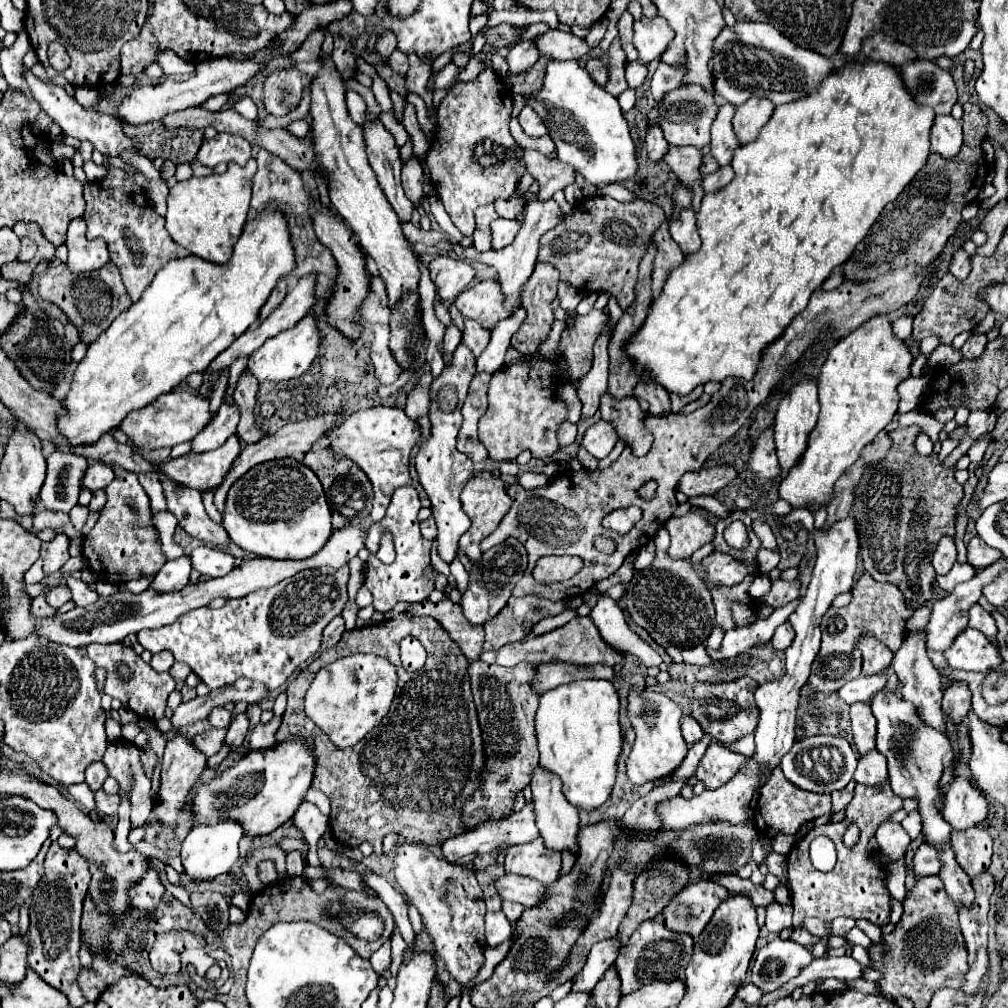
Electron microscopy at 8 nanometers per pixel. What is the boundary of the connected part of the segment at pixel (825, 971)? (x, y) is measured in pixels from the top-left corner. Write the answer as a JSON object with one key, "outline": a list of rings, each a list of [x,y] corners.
{"outline":[[[844,955],[844,957],[820,957],[820,959],[812,961],[812,965],[804,967],[798,977],[784,983],[780,989],[776,989],[772,993],[764,993],[764,997],[754,1005],[760,1005],[760,1007],[770,1005],[772,1001],[778,1001],[780,997],[792,995],[792,991],[796,987],[804,987],[808,981],[818,981],[818,979],[826,979],[826,977],[848,979],[848,981],[850,979],[862,979],[864,977],[864,967],[858,961],[854,961],[850,955]]]}

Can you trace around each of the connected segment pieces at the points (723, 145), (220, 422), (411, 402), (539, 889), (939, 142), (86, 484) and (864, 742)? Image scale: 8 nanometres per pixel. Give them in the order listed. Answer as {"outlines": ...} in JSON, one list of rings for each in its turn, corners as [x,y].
{"outlines":[[[[724,103],[718,109],[718,115],[712,123],[710,151],[720,165],[728,165],[732,161],[734,149],[740,147],[740,141],[736,141],[736,135],[734,135],[734,129],[732,129],[734,113],[736,113],[736,107],[732,103]]],[[[222,403],[218,413],[214,415],[212,423],[206,429],[202,429],[196,435],[196,439],[192,439],[190,453],[204,453],[204,451],[212,451],[212,449],[220,447],[230,435],[236,433],[238,419],[240,419],[238,407]]],[[[424,373],[418,381],[418,385],[410,391],[408,399],[406,399],[406,407],[404,407],[404,413],[410,417],[410,419],[416,419],[416,417],[422,417],[422,415],[428,415],[428,405],[430,405],[430,399],[428,399],[428,389],[430,389],[430,383],[434,381],[432,373]]],[[[504,875],[496,881],[496,887],[502,899],[522,903],[524,907],[536,907],[548,895],[546,885],[522,875]]],[[[936,115],[930,129],[930,145],[942,157],[956,157],[962,147],[962,121],[952,115]]],[[[96,461],[86,469],[84,481],[82,481],[82,489],[88,489],[88,491],[94,493],[98,489],[104,489],[112,479],[114,479],[112,469],[108,469],[108,465]]],[[[854,703],[850,705],[850,721],[852,721],[852,733],[854,743],[860,751],[860,755],[866,755],[874,749],[874,737],[876,737],[876,719],[872,717],[868,703]]]]}

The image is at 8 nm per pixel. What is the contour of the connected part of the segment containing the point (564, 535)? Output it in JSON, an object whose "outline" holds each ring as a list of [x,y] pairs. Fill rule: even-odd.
{"outline":[[[938,255],[930,265],[904,265],[900,269],[892,269],[872,281],[844,281],[838,289],[824,291],[816,289],[810,297],[808,307],[798,313],[784,335],[776,339],[772,345],[768,345],[762,353],[762,361],[758,365],[758,371],[752,381],[744,379],[726,379],[722,383],[722,389],[712,395],[710,403],[696,409],[690,415],[666,415],[666,417],[648,417],[646,427],[654,435],[654,445],[648,455],[634,457],[628,449],[622,451],[616,463],[612,463],[604,471],[586,471],[580,473],[562,473],[560,477],[554,477],[548,481],[546,487],[528,491],[520,483],[514,483],[508,487],[508,495],[512,499],[512,509],[502,519],[500,527],[492,533],[492,537],[482,541],[482,551],[488,551],[490,547],[506,541],[508,537],[516,537],[528,553],[528,569],[524,577],[516,583],[512,589],[514,597],[522,595],[540,595],[550,601],[562,601],[570,599],[574,595],[586,593],[590,587],[594,587],[598,581],[614,575],[618,567],[624,563],[624,559],[652,541],[656,531],[666,525],[666,521],[672,517],[672,511],[676,507],[674,491],[678,479],[688,471],[698,471],[702,463],[712,455],[722,443],[726,443],[750,417],[750,413],[768,397],[774,383],[784,375],[784,369],[796,361],[802,351],[816,341],[816,333],[826,327],[834,327],[836,337],[846,337],[850,331],[858,329],[862,323],[876,315],[884,315],[890,311],[896,311],[904,305],[908,305],[924,279],[938,267],[942,261],[942,255]],[[654,479],[658,483],[656,495],[646,501],[638,495],[638,489]],[[630,505],[638,505],[642,509],[642,519],[638,525],[634,525],[626,535],[620,535],[616,531],[608,531],[602,527],[602,519],[616,511]],[[596,535],[604,535],[616,541],[616,551],[612,555],[600,553],[594,549],[592,541]],[[546,555],[576,555],[584,561],[584,567],[568,581],[552,583],[552,585],[540,585],[532,577],[532,569],[540,557]]]}

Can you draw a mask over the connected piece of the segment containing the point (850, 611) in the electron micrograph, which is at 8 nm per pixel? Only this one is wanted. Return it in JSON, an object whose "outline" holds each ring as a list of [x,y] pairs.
{"outline":[[[862,573],[856,585],[852,587],[852,601],[850,605],[842,609],[830,607],[828,613],[822,617],[822,649],[812,663],[812,673],[810,673],[810,687],[816,693],[832,693],[844,687],[848,681],[856,679],[862,669],[862,657],[856,647],[856,641],[862,635],[872,635],[878,641],[886,643],[890,651],[900,649],[906,629],[904,623],[908,617],[912,617],[914,611],[908,609],[908,603],[904,601],[900,589],[892,583],[878,583],[872,579],[870,573]]]}

